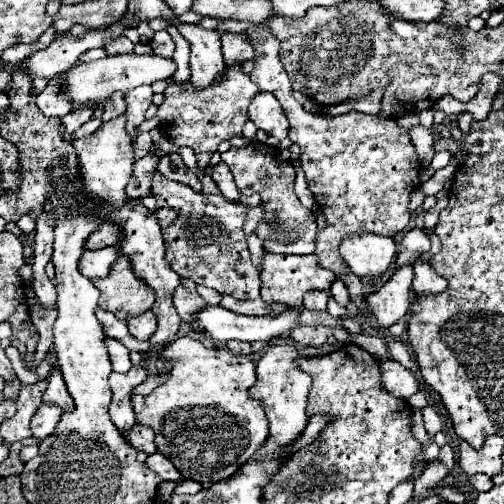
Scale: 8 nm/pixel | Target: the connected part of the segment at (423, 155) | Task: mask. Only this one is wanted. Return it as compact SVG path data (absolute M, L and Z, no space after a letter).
M417 125L417 127L411 127L409 129L409 135L411 135L411 139L413 139L413 145L415 145L415 149L417 149L417 155L419 155L419 159L421 159L421 163L423 165L429 165L431 163L431 159L433 159L433 129L425 129L425 127L421 127L421 125Z

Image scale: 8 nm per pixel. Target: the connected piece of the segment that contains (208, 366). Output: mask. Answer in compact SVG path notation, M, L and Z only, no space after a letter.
M191 337L175 339L163 357L175 361L169 379L159 385L147 397L133 397L137 423L149 425L155 431L155 443L159 453L163 453L183 475L183 479L199 481L203 487L231 477L239 467L243 467L249 457L265 443L269 435L269 421L261 401L249 397L249 389L255 385L256 365L247 355L233 355L225 347L209 349L201 341Z

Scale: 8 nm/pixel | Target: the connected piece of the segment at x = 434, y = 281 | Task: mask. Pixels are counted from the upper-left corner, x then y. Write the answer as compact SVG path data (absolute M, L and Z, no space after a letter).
M417 261L413 265L413 269L415 269L415 277L413 277L415 295L435 295L435 293L443 293L447 289L447 281L443 277L439 277L427 265L427 261Z

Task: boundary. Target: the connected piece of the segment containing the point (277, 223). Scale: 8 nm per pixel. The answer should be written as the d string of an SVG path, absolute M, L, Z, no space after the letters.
M249 143L241 149L231 147L227 153L221 153L221 161L231 169L235 183L243 195L259 193L265 207L265 225L263 229L269 235L261 235L261 223L255 231L263 239L263 249L271 253L293 253L293 255L309 255L315 251L315 235L317 223L311 209L303 207L297 199L293 185L295 183L295 169L289 161L279 157L279 149L269 147L265 143Z

